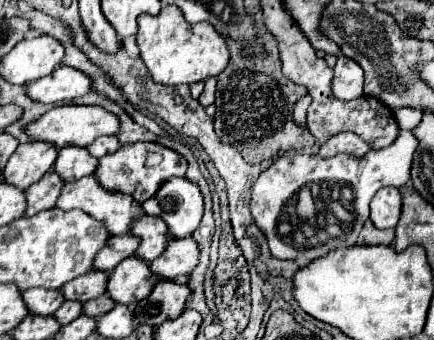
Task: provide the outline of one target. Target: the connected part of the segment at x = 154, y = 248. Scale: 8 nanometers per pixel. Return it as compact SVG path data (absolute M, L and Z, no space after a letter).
M144 216L144 218L136 220L134 228L130 232L134 236L142 238L142 244L138 246L136 256L140 256L140 258L144 258L148 262L156 260L170 244L168 226L158 216Z

